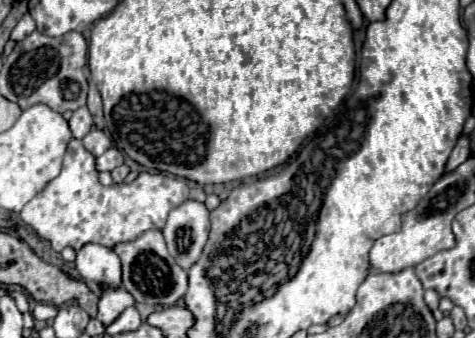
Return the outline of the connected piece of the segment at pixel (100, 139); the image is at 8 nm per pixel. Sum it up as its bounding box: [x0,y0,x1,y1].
[83,129,113,157]

